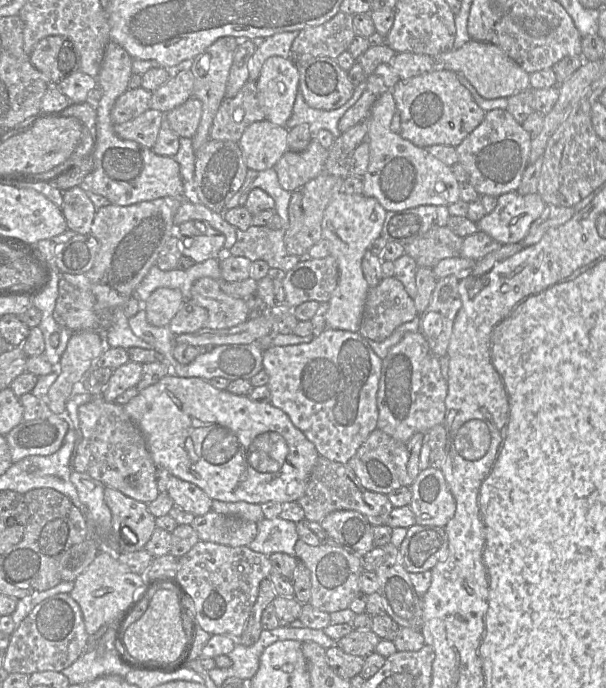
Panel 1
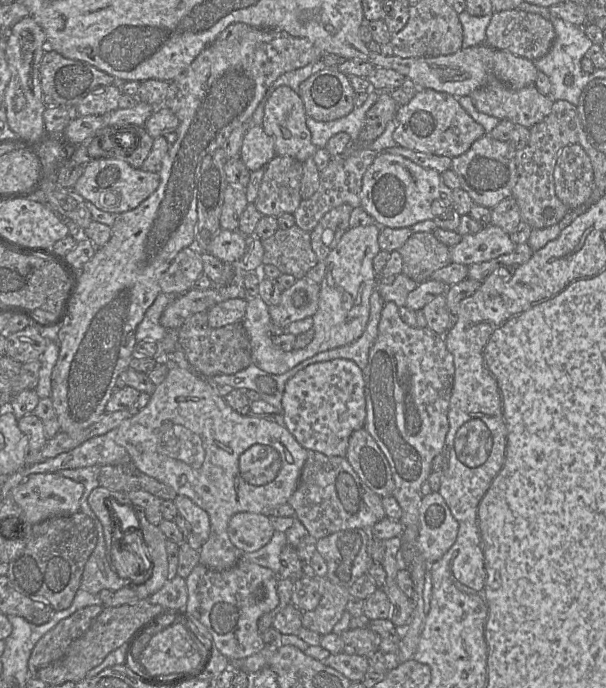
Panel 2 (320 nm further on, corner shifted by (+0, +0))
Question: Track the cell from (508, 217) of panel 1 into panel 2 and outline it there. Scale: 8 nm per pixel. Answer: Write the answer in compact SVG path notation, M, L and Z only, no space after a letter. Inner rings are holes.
M488 224L476 234L462 236L461 241L450 248L450 259L453 263L470 267L509 254L515 247L508 233Z

